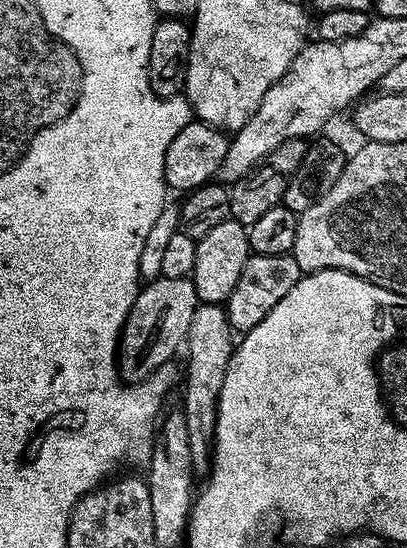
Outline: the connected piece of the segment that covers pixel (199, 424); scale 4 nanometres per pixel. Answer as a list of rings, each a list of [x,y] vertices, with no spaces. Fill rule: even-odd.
[[[199,304],[185,341],[187,381],[183,384],[181,405],[189,434],[189,447],[192,450],[192,466],[195,470],[207,470],[211,467],[219,395],[225,382],[225,370],[229,370],[231,356],[235,353],[236,343],[237,336],[227,317],[226,307],[221,304]]]

